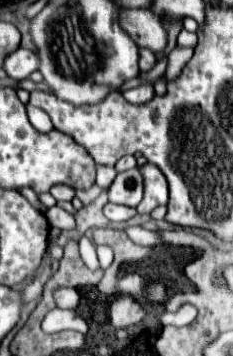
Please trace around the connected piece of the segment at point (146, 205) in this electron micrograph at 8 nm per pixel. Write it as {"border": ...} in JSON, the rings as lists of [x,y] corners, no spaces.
{"border":[[[151,163],[141,167],[141,175],[145,179],[145,197],[137,205],[137,213],[151,213],[159,205],[167,205],[169,201],[169,187],[165,175]]]}

